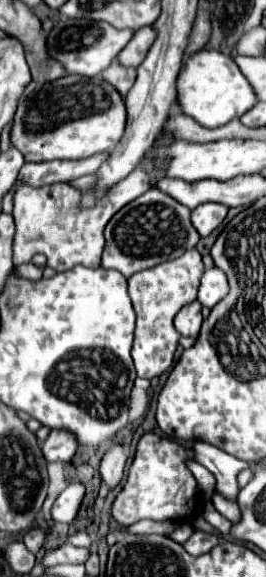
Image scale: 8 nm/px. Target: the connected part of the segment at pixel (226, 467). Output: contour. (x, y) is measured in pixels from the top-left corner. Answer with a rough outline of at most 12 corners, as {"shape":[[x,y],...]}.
{"shape":[[203,441],[195,461],[215,475],[217,491],[237,501],[237,473],[249,463]]}

